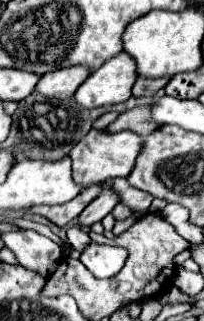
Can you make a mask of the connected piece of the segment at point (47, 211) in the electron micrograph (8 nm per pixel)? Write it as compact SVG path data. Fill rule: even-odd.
M93 185L93 187L83 189L83 191L81 191L73 201L69 201L69 203L63 203L63 205L37 205L37 207L31 207L29 213L41 215L41 217L49 219L51 223L63 227L63 225L69 225L73 219L77 219L77 217L81 215L81 211L87 207L87 203L97 197L99 191L101 191L101 185Z

